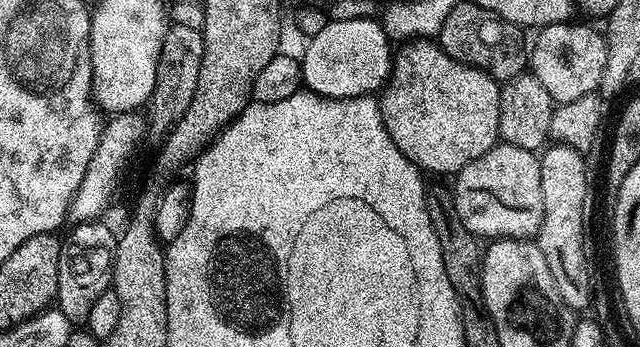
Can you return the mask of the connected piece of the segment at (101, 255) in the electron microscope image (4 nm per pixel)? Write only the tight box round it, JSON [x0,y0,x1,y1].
[55,221,117,321]

